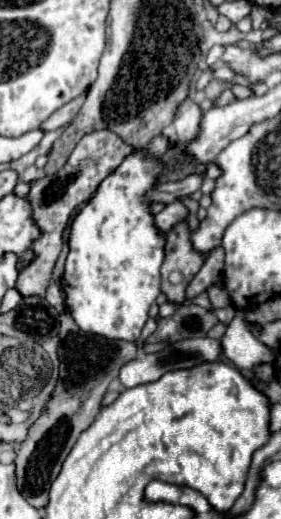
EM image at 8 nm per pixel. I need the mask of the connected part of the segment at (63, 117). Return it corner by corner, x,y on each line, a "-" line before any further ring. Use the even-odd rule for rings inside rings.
82,94
80,98
76,98
76,100
68,102
68,104
64,104
62,108
58,108
48,120
44,120
44,124
40,124
40,130
42,130
42,132
50,132
50,130
58,130
60,126
70,124
72,118
76,116
76,112
80,110
84,98
86,98
86,94

